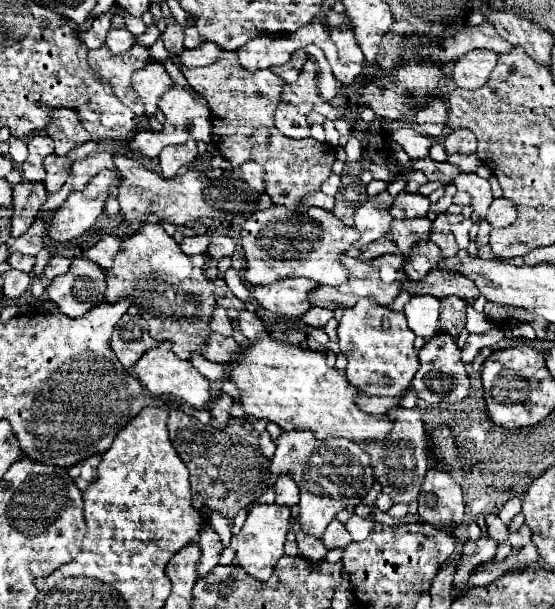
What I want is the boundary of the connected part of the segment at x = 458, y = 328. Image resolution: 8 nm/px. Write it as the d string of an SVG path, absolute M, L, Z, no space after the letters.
M458 296L442 298L440 328L444 332L450 332L456 338L466 328L466 308L468 308L468 302Z

